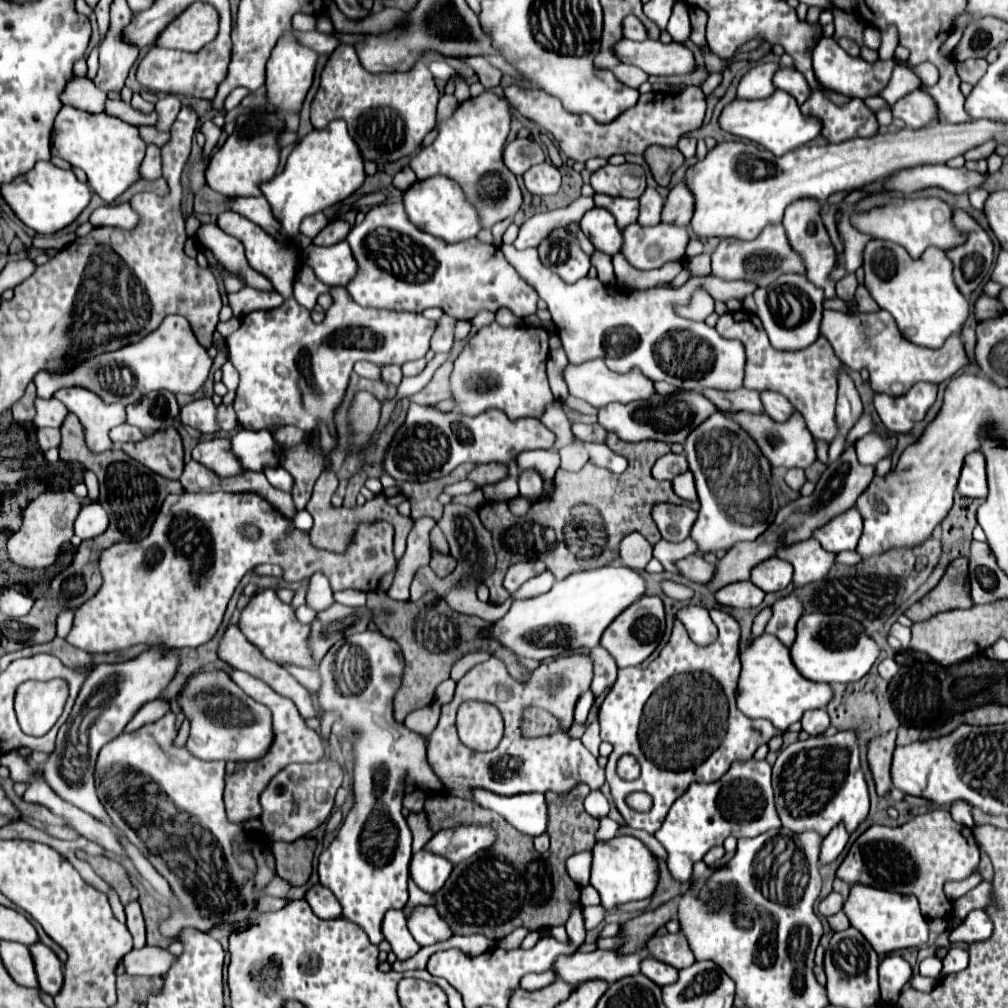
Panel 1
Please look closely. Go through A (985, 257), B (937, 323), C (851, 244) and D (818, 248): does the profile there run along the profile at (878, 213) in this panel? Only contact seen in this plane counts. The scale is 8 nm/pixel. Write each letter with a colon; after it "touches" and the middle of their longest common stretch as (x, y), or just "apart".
A: touches (958, 230)
B: touches (906, 249)
C: touches (856, 228)
D: apart

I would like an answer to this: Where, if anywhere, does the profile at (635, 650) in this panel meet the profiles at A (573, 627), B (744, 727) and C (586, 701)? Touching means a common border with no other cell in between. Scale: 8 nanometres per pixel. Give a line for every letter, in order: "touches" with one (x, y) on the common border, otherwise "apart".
A: touches (618, 615)
B: touches (629, 666)
C: apart

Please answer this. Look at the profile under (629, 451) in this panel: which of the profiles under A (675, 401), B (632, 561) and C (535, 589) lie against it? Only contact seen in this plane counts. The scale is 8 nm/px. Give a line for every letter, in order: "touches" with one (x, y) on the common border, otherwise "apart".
A: touches (639, 440)
B: touches (629, 534)
C: touches (552, 572)

